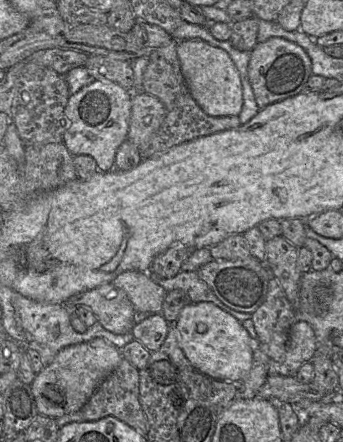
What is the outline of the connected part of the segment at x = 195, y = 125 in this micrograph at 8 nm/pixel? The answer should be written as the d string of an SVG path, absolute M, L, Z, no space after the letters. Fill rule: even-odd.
M172 38L167 46L154 49L149 64L143 75L143 92L158 98L167 110L160 128L138 150L142 159L162 154L174 146L189 142L199 137L208 136L241 126L239 116L212 117L207 115L191 96L183 77L177 55L177 44Z

